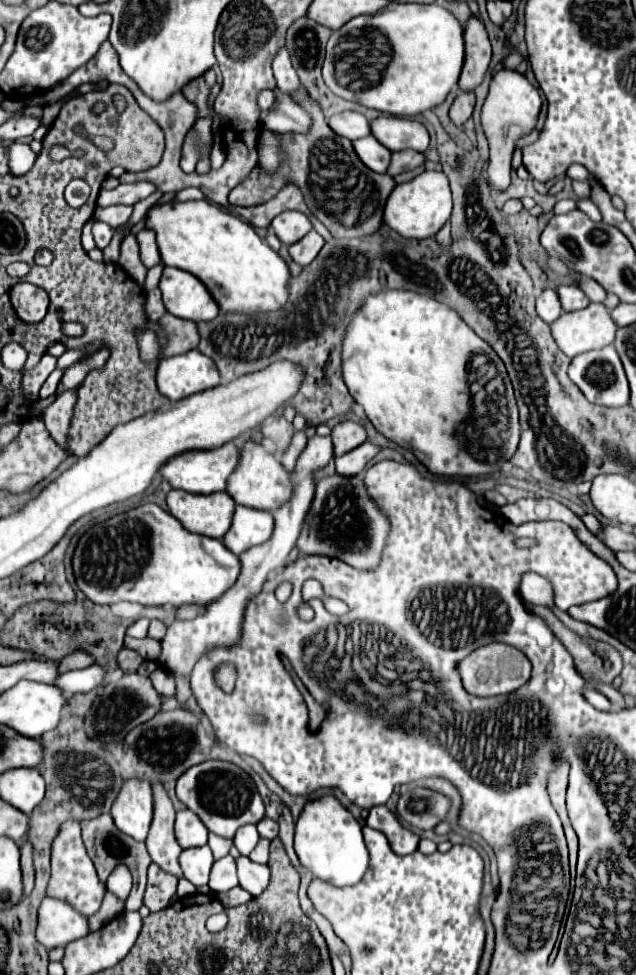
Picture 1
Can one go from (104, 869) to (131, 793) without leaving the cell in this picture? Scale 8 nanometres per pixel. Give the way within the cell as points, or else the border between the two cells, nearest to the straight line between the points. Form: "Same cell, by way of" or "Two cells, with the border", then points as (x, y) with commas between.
Two cells, with the border (110, 814), (115, 825), (125, 835), (132, 837), (138, 842), (146, 842)

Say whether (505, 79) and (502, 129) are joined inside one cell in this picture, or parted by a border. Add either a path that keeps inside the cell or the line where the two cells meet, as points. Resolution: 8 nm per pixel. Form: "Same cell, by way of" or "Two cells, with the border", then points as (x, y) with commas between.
Same cell, by way of (500, 104)

